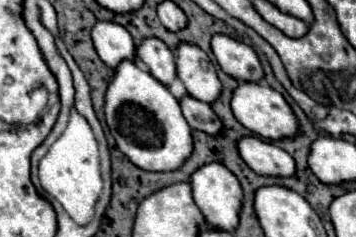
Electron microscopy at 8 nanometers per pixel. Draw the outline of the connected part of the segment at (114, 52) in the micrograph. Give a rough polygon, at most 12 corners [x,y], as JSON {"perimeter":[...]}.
{"perimeter":[[111,21],[95,23],[91,39],[111,69],[135,57],[133,37]]}

